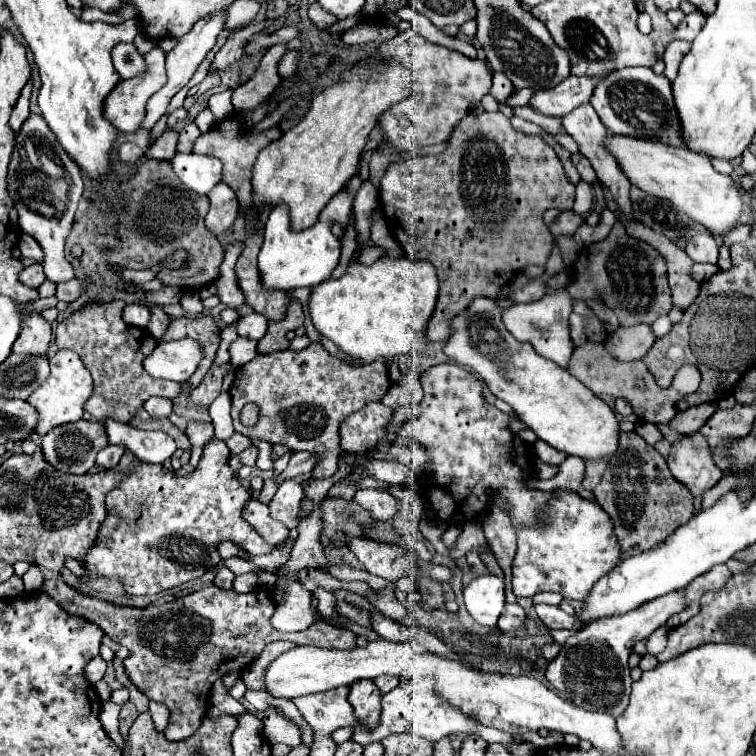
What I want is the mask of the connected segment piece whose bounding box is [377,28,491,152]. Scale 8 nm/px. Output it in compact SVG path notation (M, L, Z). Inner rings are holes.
M407 28L403 32L399 32L393 40L381 44L381 48L377 50L379 58L391 58L391 60L401 60L407 68L413 70L415 74L415 88L413 88L413 94L405 100L401 100L399 104L391 106L387 112L381 114L379 118L379 124L383 126L385 130L385 140L395 144L397 148L403 148L405 152L413 152L421 146L427 146L427 144L441 144L449 138L449 134L453 132L453 128L459 124L459 120L467 114L467 108L473 104L473 102L479 102L483 98L483 94L489 92L491 88L491 70L487 68L485 62L481 60L471 60L459 52L451 52L439 44L433 44L433 42L427 42L423 36L419 36L413 28Z

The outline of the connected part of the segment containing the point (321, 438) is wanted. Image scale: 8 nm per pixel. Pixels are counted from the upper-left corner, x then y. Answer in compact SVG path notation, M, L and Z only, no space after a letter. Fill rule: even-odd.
M309 344L307 348L295 352L295 350L281 350L273 354L257 354L251 362L237 368L237 378L229 390L231 394L231 416L235 432L245 434L249 438L265 440L269 444L283 444L293 452L315 452L319 456L319 464L315 464L311 476L317 480L329 478L337 472L337 458L341 454L339 448L339 434L337 428L343 422L345 416L349 416L355 410L361 410L367 402L381 400L383 394L389 390L391 380L387 374L387 366L383 362L371 362L365 366L351 366L337 356L329 354L321 344ZM247 402L257 402L261 408L259 424L253 428L247 428L239 420L239 412Z

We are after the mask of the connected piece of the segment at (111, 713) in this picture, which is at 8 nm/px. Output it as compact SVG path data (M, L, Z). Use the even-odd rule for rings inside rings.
M105 702L103 708L101 708L101 714L99 714L99 720L105 728L105 732L111 736L111 740L117 742L119 748L123 748L123 738L119 734L119 710L121 706L119 704L111 704L111 702Z

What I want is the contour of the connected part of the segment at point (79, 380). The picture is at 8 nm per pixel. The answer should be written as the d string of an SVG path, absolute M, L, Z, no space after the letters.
M61 348L51 360L51 374L49 378L31 394L29 402L37 408L39 412L39 424L35 428L35 432L39 436L45 436L51 428L61 426L61 424L69 424L69 422L77 422L83 418L83 406L89 400L91 392L93 392L93 380L91 374L87 372L81 356L73 350Z

